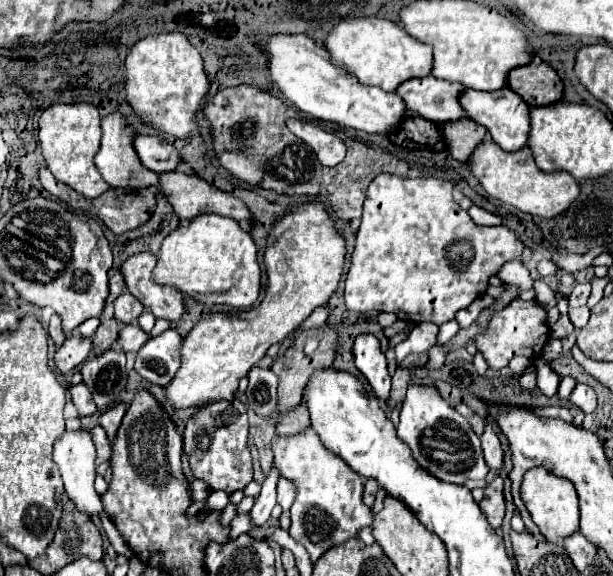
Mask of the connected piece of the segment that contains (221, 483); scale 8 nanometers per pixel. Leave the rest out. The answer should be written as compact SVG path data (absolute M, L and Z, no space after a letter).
M220 400L198 408L184 428L184 452L188 454L194 478L206 482L212 490L232 494L244 490L252 482L252 456L248 448L248 416L246 406L234 400Z

